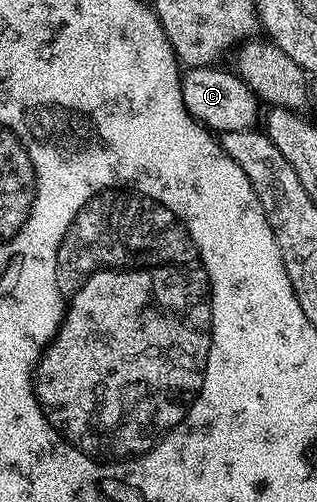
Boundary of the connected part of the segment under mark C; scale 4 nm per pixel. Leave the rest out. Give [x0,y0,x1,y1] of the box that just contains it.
[181,66,260,135]

